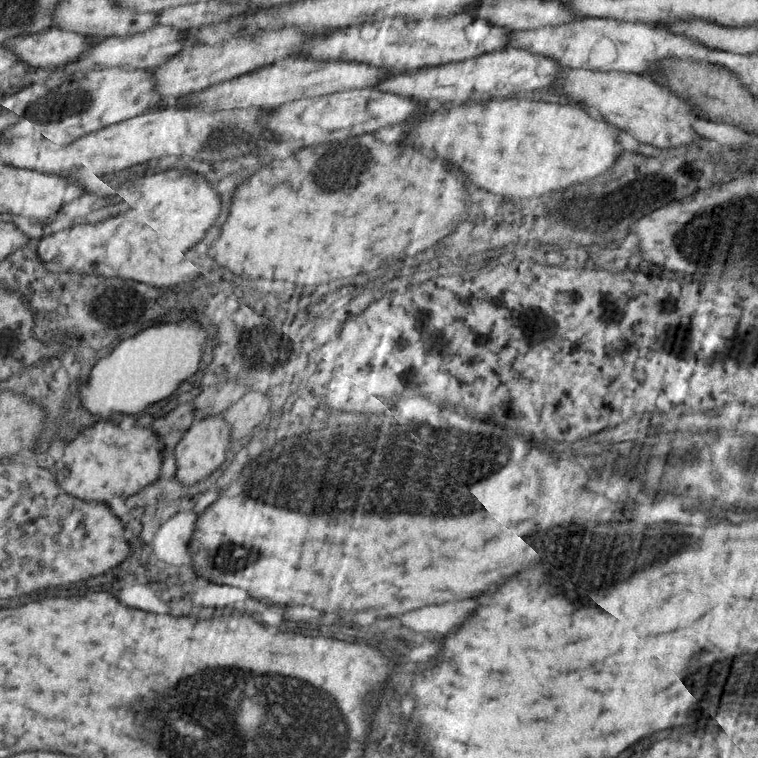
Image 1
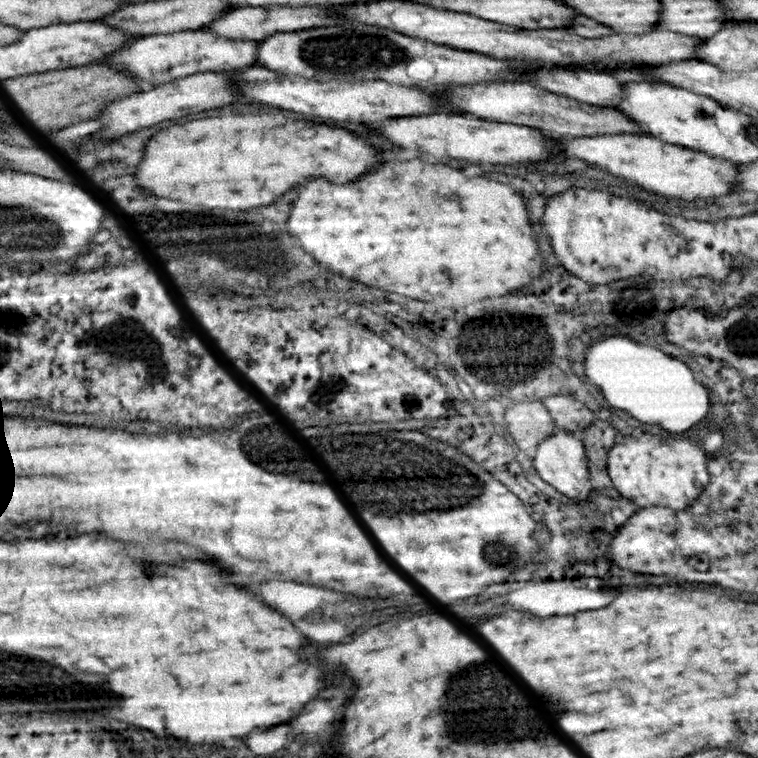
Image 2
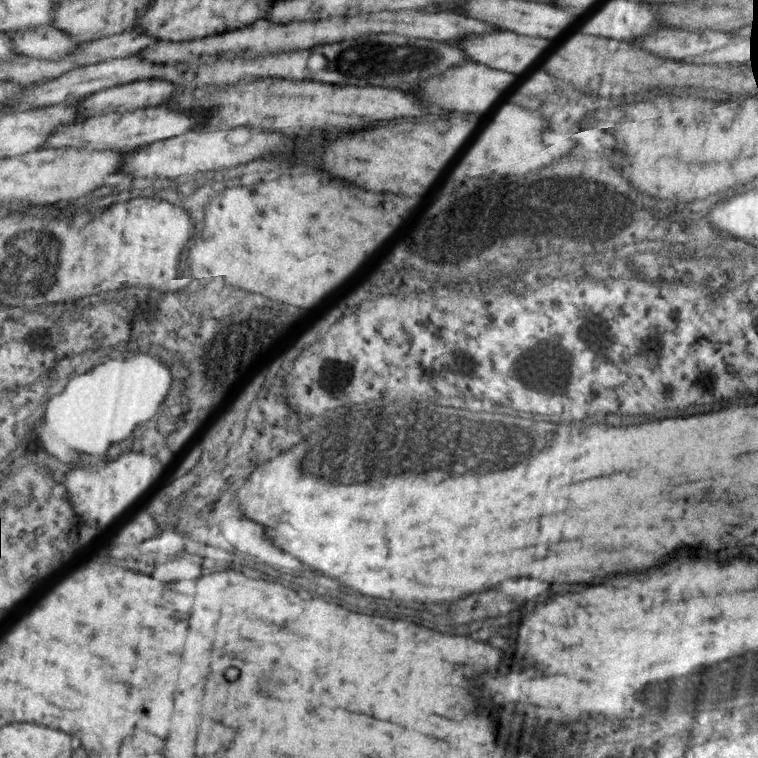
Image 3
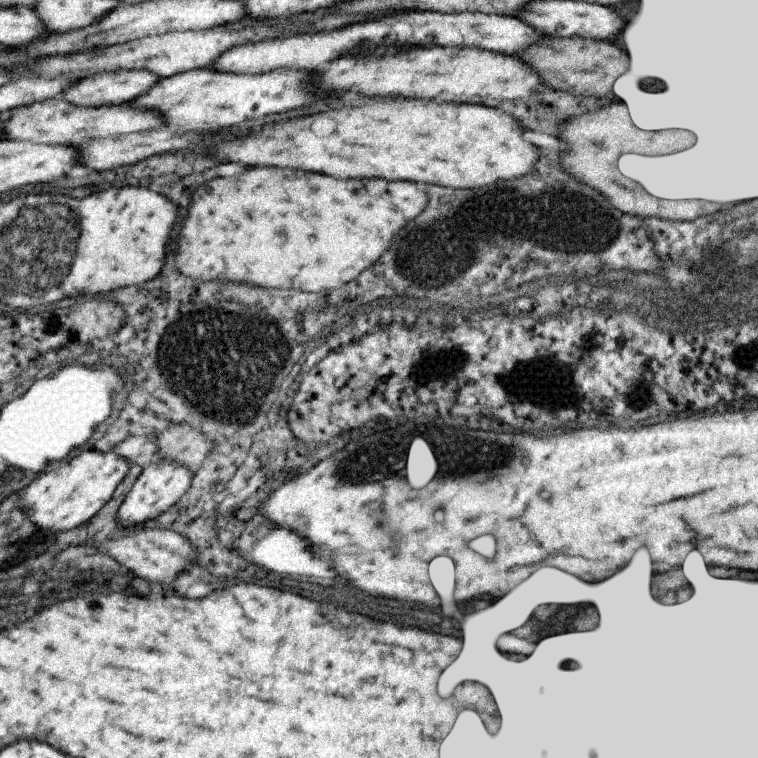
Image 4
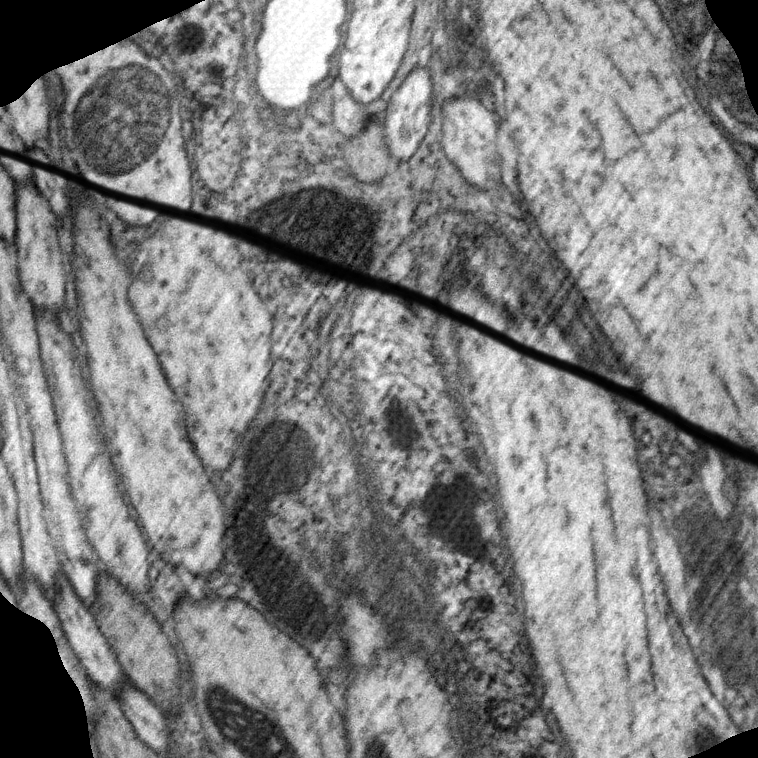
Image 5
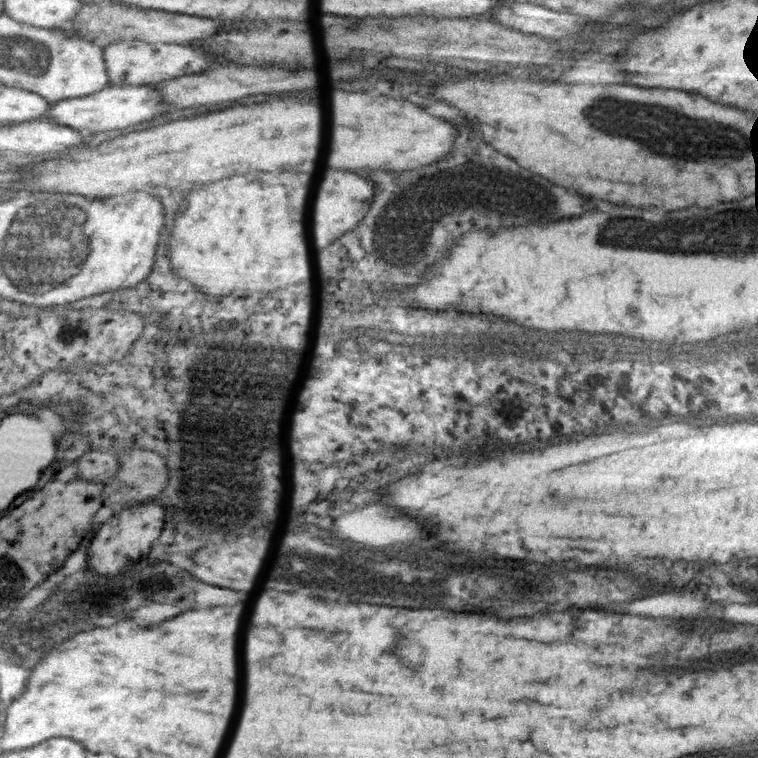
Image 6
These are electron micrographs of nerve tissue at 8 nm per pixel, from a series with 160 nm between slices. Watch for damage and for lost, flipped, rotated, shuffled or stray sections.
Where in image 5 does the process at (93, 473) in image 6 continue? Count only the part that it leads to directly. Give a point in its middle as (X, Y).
(350, 119)

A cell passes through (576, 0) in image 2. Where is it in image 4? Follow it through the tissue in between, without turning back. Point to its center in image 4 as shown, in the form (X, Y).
(62, 9)

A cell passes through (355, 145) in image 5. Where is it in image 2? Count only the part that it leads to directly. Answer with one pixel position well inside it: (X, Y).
(528, 422)

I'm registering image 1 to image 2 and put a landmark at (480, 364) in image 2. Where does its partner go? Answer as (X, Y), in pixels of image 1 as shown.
(279, 365)

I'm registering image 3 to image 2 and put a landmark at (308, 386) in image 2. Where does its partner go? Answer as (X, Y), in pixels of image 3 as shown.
(435, 358)

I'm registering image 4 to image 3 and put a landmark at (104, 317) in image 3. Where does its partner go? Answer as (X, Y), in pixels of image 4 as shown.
(81, 311)

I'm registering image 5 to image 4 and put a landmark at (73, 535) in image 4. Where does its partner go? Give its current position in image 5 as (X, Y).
(407, 44)

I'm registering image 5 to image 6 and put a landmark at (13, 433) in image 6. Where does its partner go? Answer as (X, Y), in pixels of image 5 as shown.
(285, 20)

